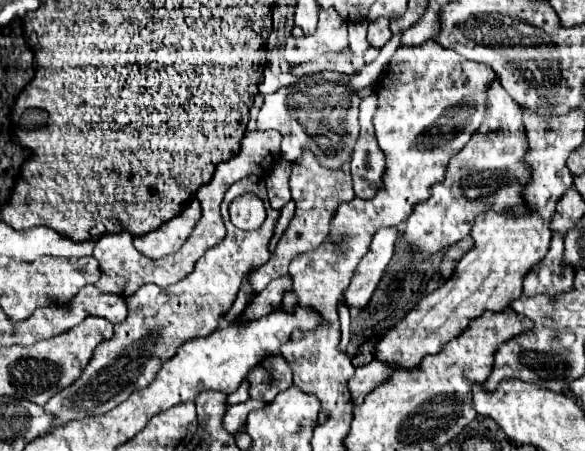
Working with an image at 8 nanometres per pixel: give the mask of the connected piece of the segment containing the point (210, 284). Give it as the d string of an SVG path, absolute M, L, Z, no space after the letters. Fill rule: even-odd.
M248 176L226 190L222 202L222 218L226 224L226 238L218 246L206 250L206 254L196 262L194 270L182 282L176 282L166 290L154 284L146 284L130 298L126 298L126 322L118 322L118 326L114 326L114 336L98 344L86 370L74 382L74 386L60 390L60 394L52 396L46 402L46 412L52 412L56 416L54 426L66 424L70 420L82 420L86 416L98 416L112 410L114 406L128 400L132 392L146 388L154 380L162 364L176 354L178 346L184 340L208 336L218 328L218 318L230 310L244 276L268 262L268 244L274 236L280 210L274 210L270 206L264 180L258 176ZM246 192L256 194L266 204L266 222L258 230L250 232L232 226L228 216L230 200Z

